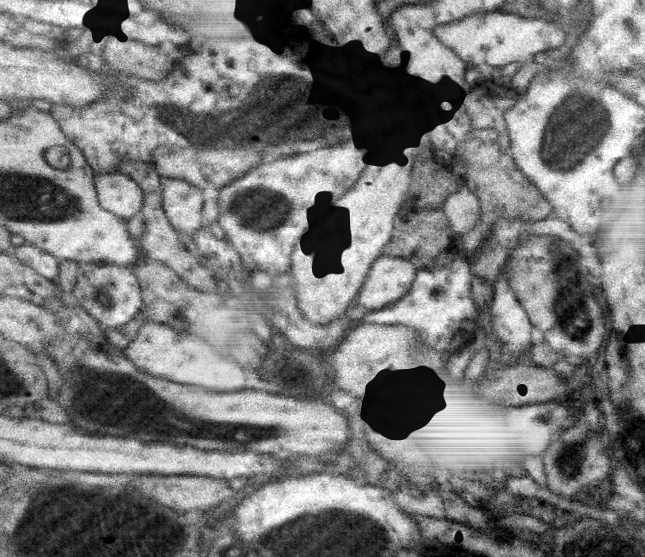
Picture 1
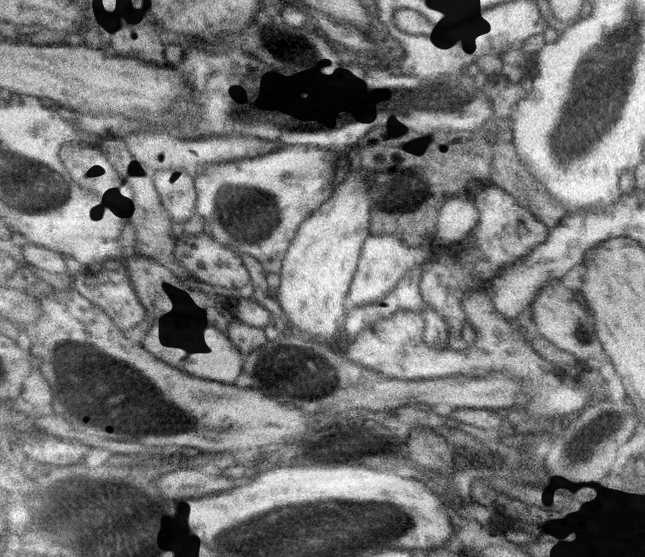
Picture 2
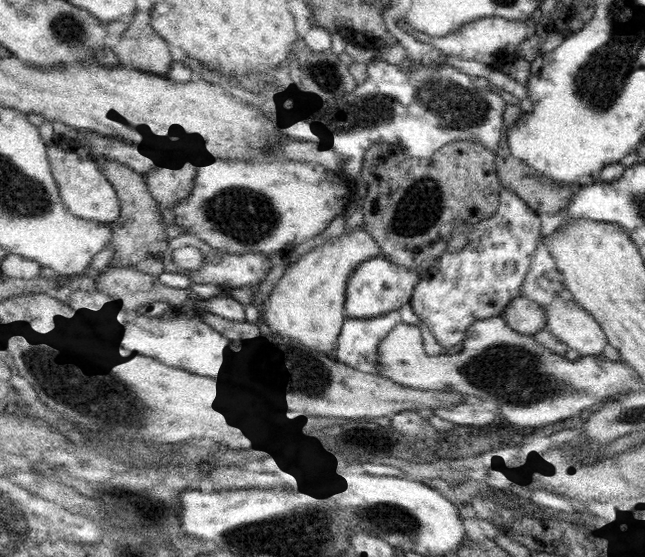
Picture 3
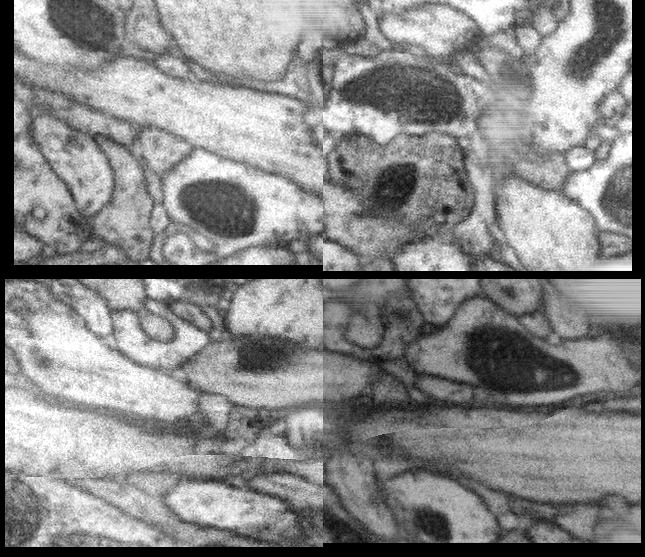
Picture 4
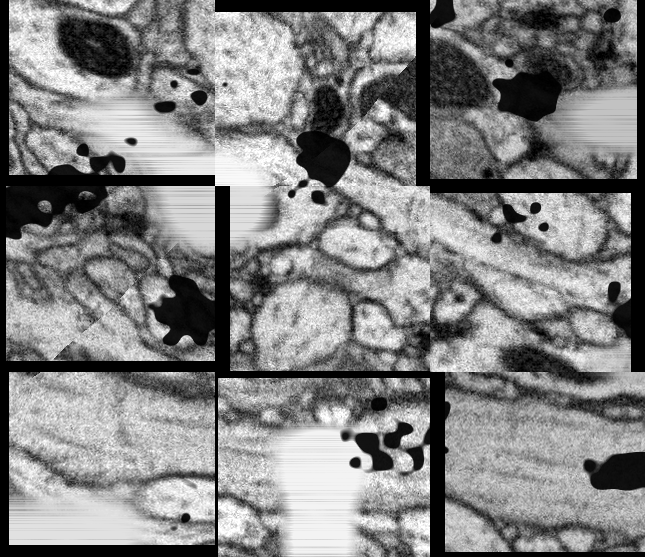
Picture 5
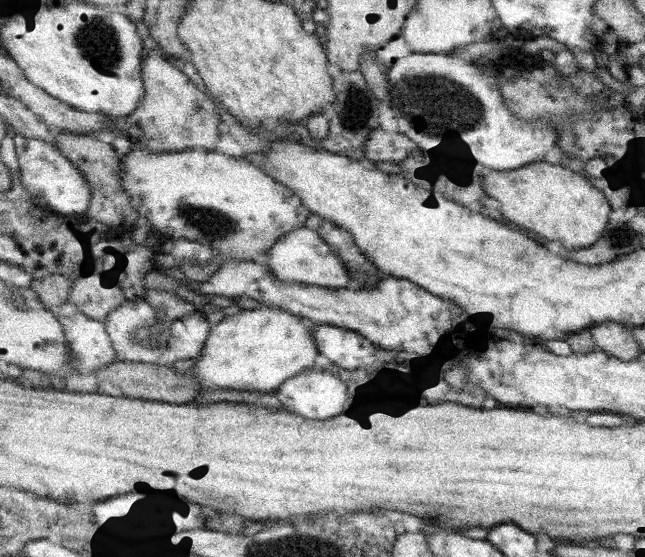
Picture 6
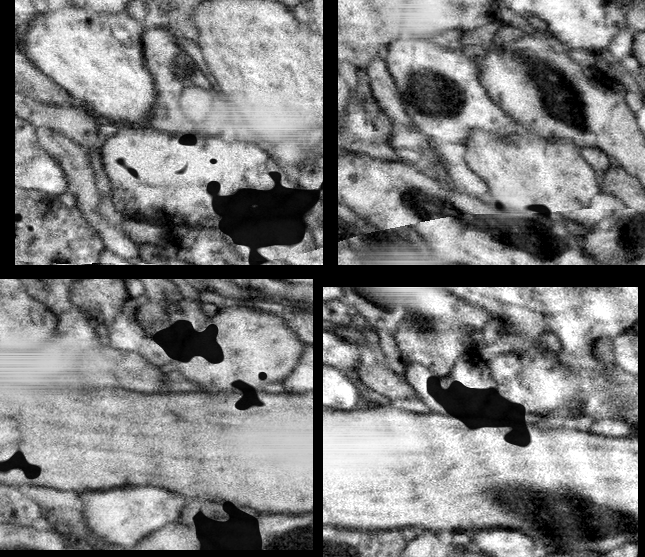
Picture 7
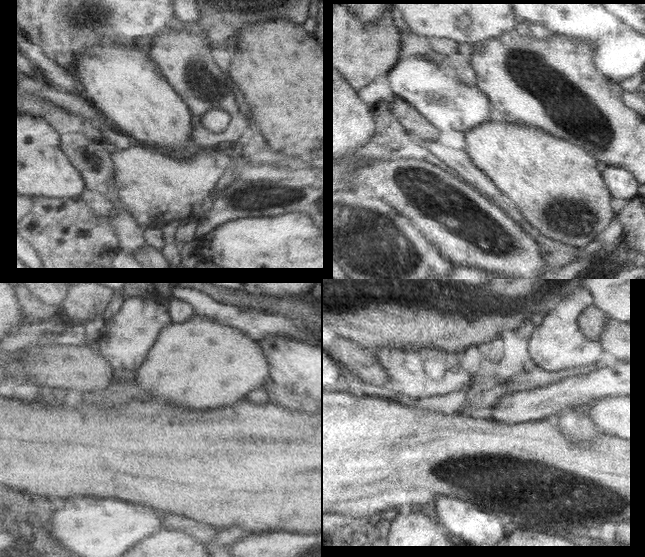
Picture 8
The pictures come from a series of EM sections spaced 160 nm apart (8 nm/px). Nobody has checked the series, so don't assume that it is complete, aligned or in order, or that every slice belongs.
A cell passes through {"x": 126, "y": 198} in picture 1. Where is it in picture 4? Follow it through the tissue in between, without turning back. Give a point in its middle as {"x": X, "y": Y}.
{"x": 74, "y": 155}

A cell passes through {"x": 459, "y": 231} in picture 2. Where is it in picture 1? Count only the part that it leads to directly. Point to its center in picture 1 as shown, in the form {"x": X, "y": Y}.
{"x": 465, "y": 210}

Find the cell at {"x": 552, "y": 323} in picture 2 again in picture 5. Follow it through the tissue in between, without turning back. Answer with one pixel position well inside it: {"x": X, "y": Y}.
{"x": 595, "y": 327}

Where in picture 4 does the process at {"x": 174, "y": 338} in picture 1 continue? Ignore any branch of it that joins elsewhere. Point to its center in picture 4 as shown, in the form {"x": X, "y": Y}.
{"x": 190, "y": 339}

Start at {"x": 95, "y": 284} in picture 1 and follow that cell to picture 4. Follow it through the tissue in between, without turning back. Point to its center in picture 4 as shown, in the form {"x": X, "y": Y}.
{"x": 95, "y": 310}

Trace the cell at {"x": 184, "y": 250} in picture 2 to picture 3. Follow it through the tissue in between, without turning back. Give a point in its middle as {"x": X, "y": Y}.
{"x": 230, "y": 271}

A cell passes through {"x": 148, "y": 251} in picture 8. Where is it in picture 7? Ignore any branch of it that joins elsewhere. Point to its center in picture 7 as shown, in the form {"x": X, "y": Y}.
{"x": 158, "y": 287}

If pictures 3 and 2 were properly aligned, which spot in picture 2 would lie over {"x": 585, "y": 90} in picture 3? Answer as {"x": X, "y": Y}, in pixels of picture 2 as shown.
{"x": 595, "y": 74}

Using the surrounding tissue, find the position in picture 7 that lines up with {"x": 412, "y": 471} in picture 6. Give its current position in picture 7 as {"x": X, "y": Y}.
{"x": 421, "y": 478}

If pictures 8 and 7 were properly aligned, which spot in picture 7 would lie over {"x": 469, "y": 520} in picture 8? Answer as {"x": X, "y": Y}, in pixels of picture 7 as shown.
{"x": 490, "y": 538}

